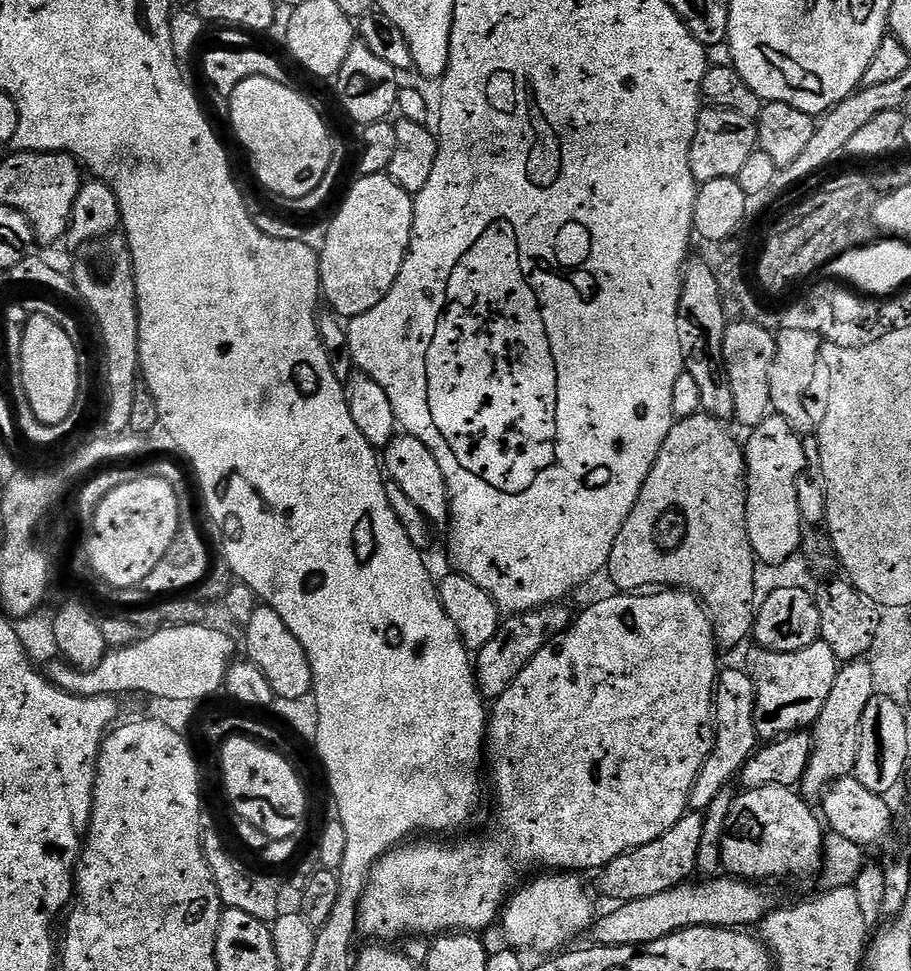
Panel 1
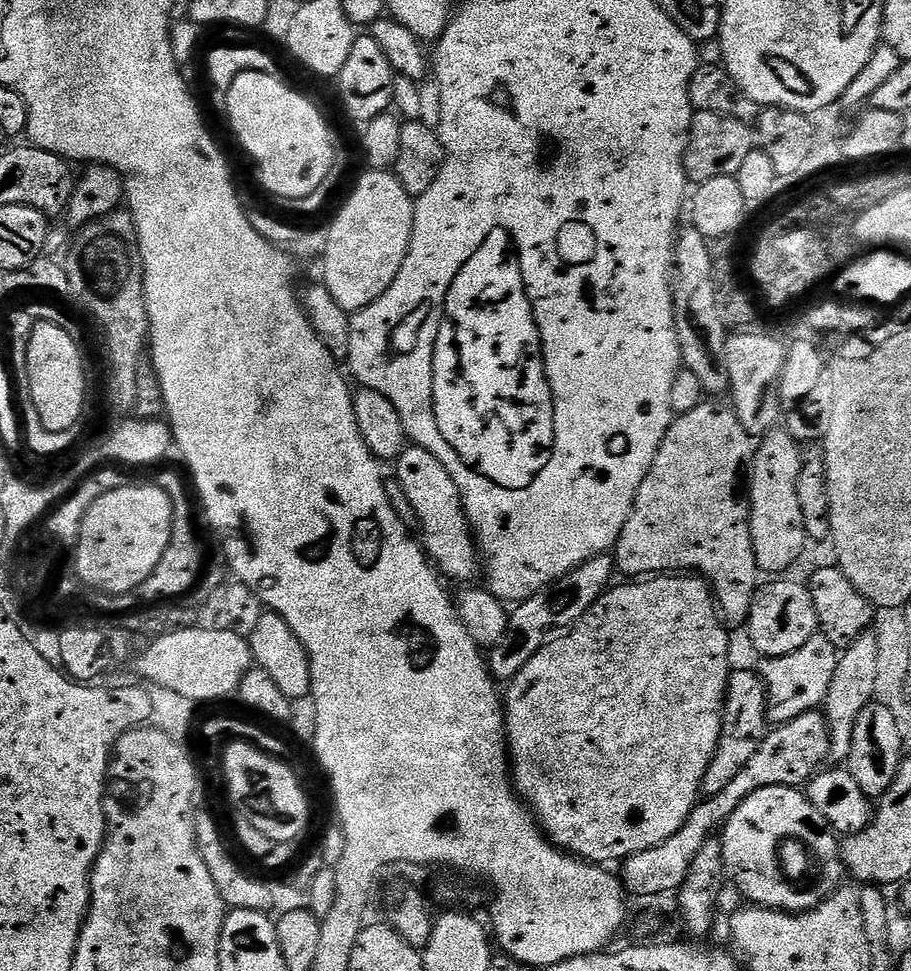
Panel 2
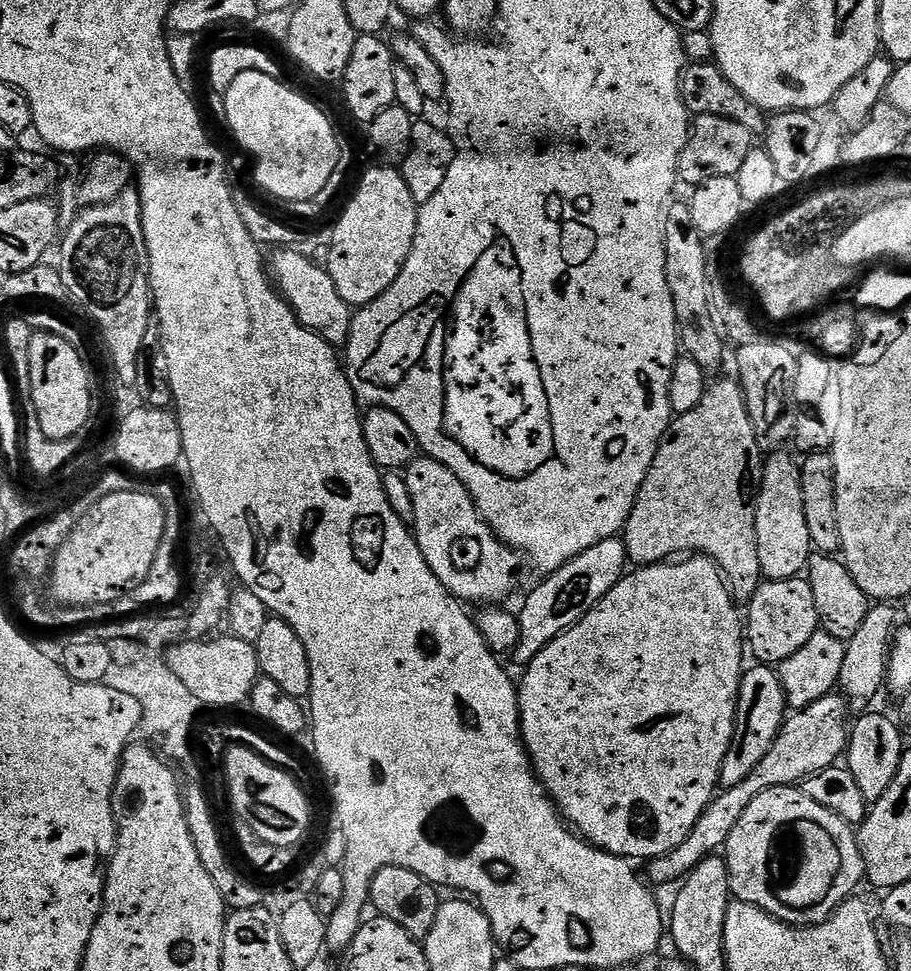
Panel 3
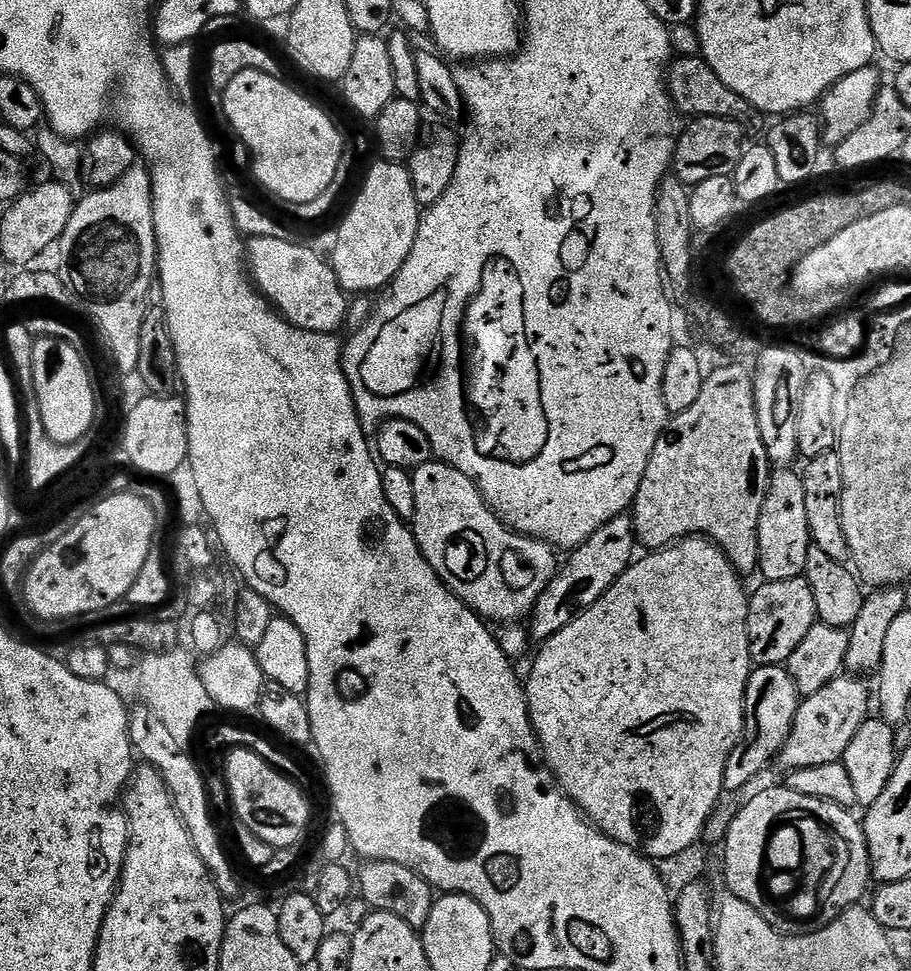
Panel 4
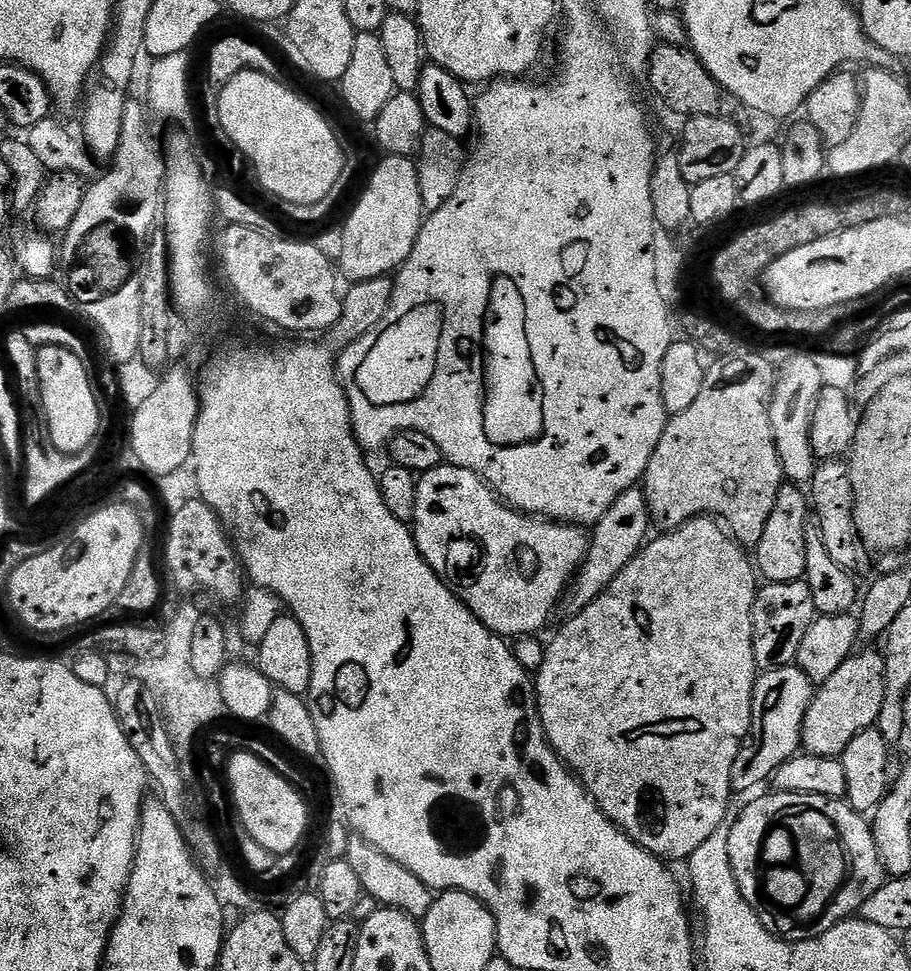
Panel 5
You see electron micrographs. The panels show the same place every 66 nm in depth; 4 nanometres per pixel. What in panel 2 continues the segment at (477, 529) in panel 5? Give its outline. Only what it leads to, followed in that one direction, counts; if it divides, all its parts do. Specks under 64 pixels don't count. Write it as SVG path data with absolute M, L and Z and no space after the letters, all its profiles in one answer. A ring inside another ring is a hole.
M409 446L394 461L394 468L396 468L396 472L394 472L395 480L400 483L402 490L406 490L406 498L410 498L410 506L414 506L418 532L422 537L422 547L429 561L449 581L451 581L450 579L468 580L464 582L475 581L472 579L475 578L476 571L478 573L481 571L482 556L478 551L478 545L472 535L472 530L468 526L468 519L462 506L462 498L458 494L458 486L454 486L454 478L450 478L450 474L446 474L446 466L442 466L442 462L438 462L438 458L434 458L434 454L430 454L425 448Z

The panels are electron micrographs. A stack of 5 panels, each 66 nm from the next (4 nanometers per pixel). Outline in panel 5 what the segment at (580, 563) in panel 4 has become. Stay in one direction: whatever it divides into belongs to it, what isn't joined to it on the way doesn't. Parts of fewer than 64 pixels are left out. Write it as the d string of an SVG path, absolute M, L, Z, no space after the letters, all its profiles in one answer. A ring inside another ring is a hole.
M637 486L623 492L617 498L616 504L610 506L610 510L606 510L606 514L591 529L588 559L580 565L570 591L562 601L562 608L568 614L575 614L597 600L601 592L610 586L610 582L614 582L622 569L640 553L650 536L648 528L650 529L648 499L644 496L643 487Z

